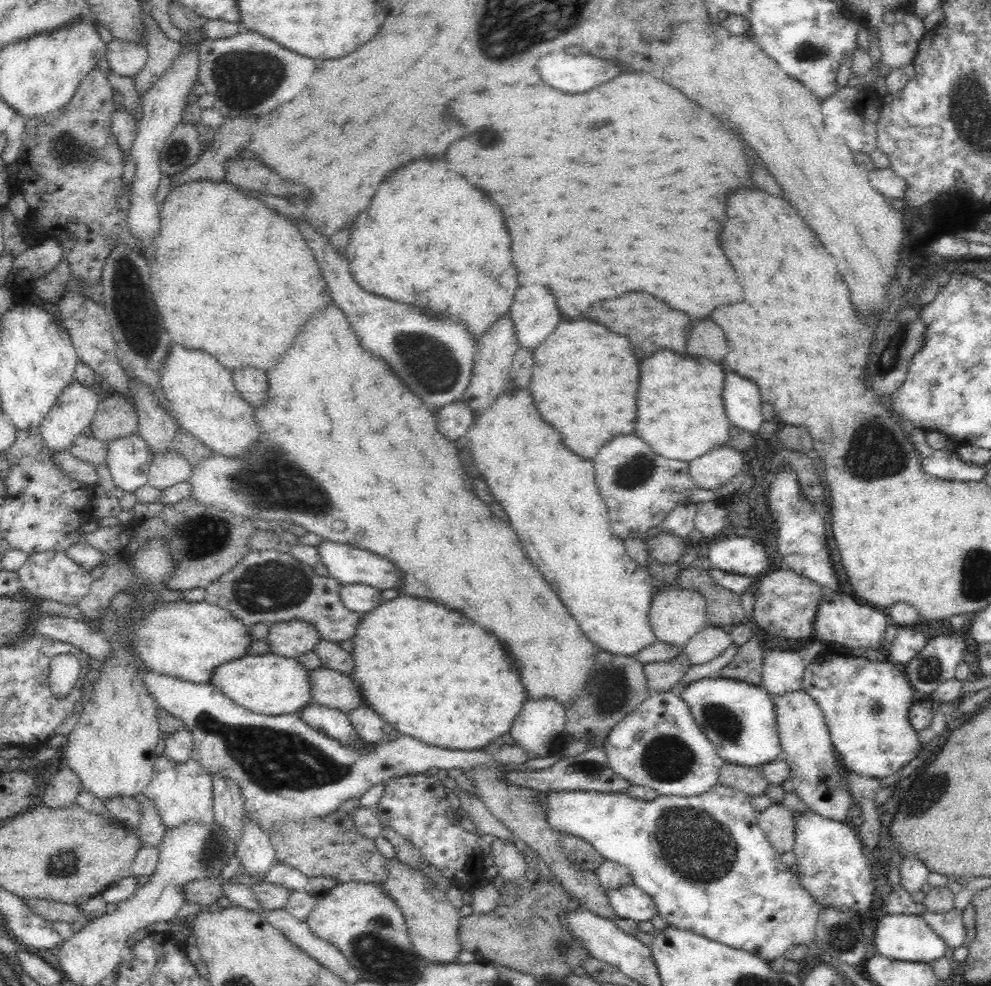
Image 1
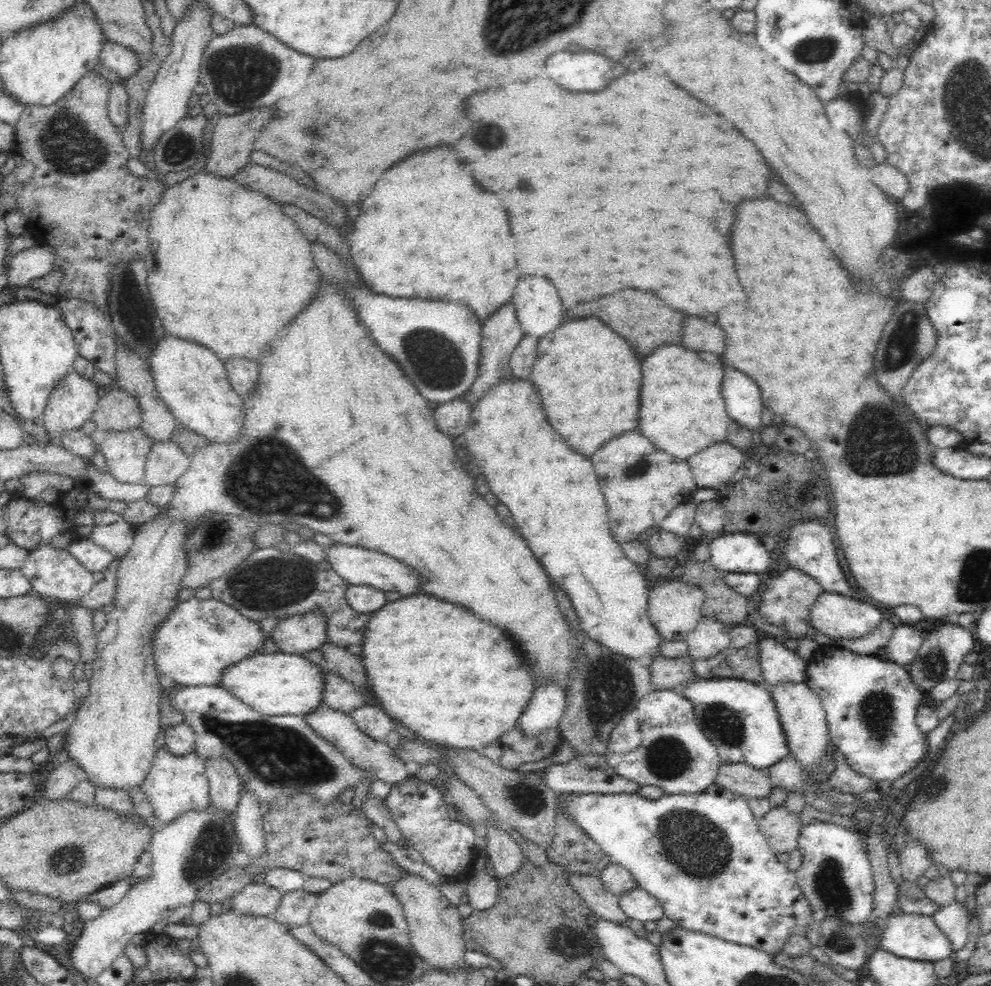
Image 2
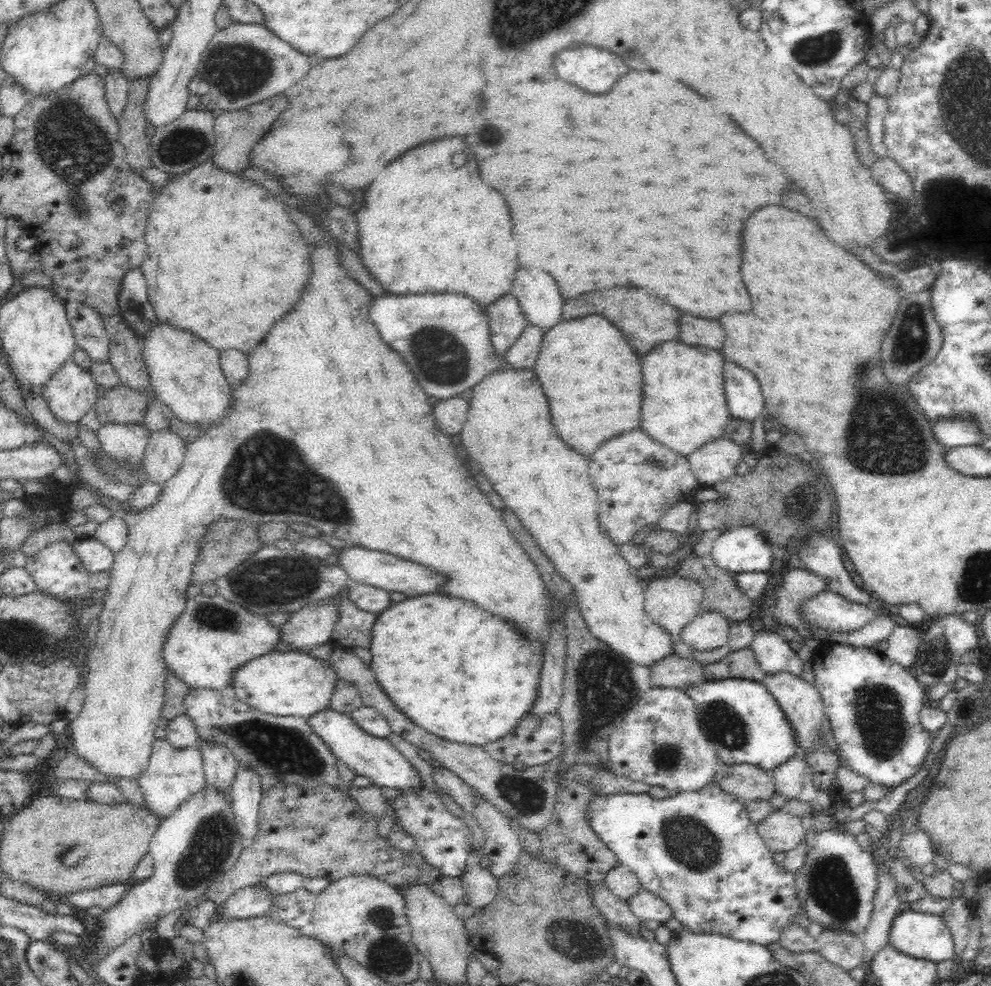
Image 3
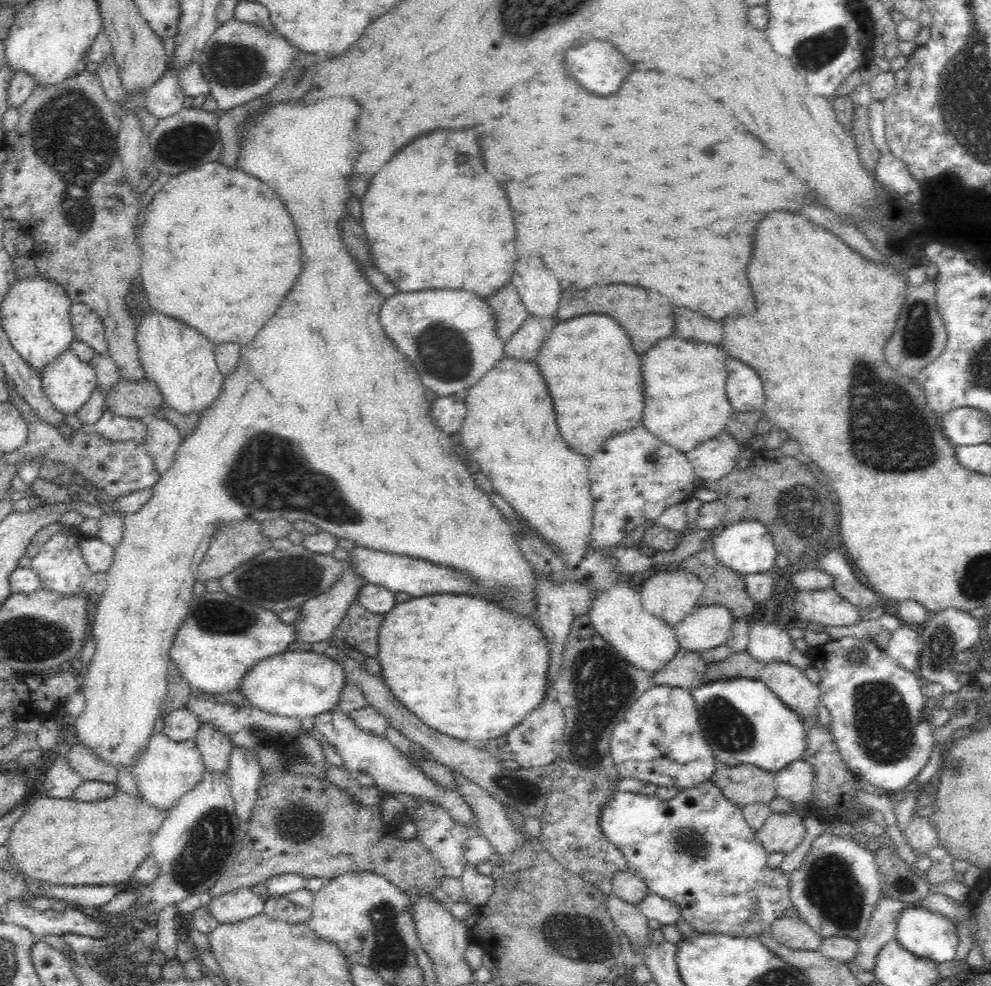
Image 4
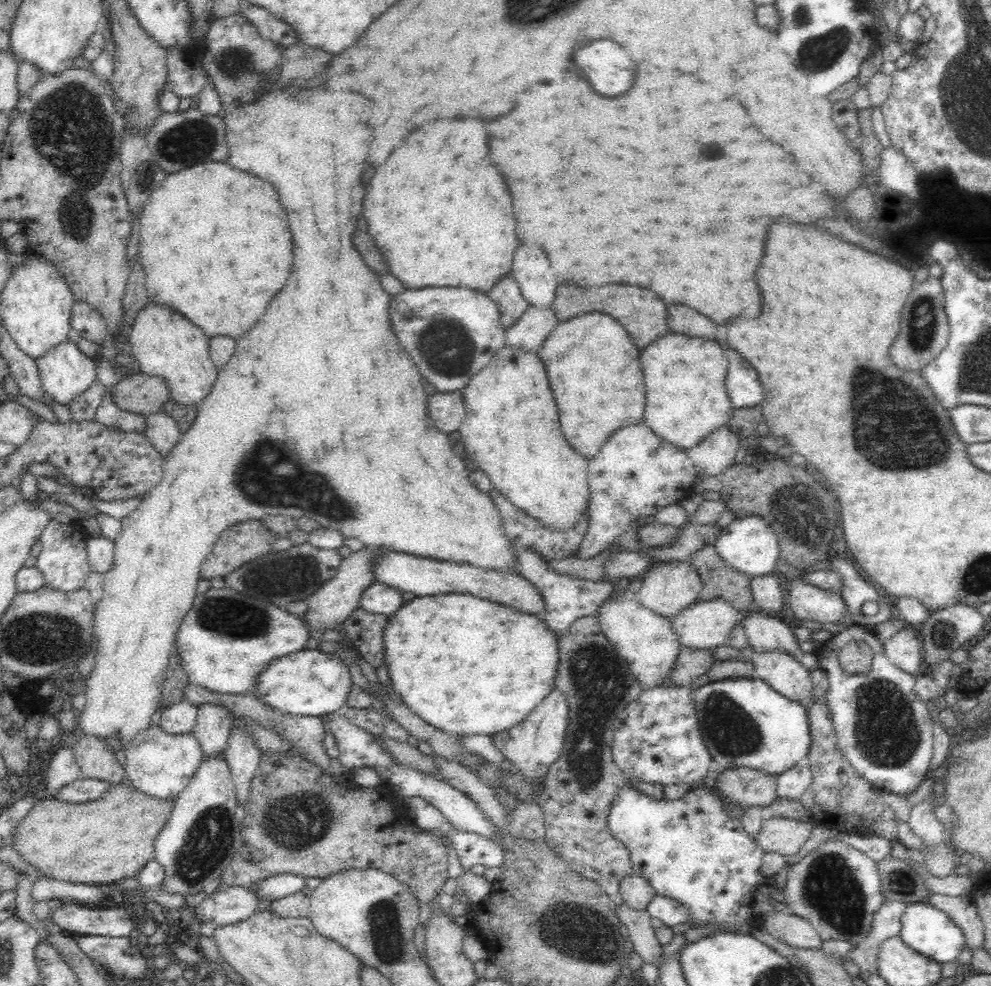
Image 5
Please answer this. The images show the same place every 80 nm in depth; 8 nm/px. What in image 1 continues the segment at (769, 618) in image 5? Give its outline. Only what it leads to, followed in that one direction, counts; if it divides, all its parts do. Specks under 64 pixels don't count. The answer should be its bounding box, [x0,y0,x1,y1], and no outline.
[760,639,826,698]

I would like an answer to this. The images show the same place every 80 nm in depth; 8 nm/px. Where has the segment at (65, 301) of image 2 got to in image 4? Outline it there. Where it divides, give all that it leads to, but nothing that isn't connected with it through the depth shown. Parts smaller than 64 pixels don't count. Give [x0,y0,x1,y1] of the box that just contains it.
[69,302,107,355]

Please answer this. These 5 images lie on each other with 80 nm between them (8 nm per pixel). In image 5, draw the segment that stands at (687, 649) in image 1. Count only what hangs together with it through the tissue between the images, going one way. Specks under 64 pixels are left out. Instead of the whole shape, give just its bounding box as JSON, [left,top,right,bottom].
[672,600,745,649]

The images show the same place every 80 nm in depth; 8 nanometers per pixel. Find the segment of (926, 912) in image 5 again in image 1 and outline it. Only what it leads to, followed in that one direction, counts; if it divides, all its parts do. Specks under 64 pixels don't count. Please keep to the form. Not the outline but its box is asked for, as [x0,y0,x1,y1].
[875,914,947,963]

